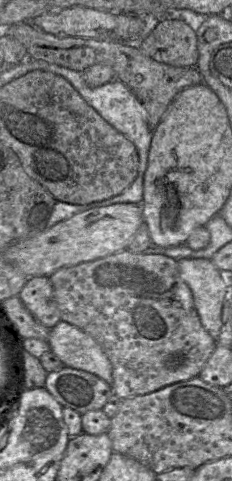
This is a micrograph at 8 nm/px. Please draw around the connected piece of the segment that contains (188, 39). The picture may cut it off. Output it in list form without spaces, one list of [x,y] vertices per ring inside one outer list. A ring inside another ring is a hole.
[[[167,17],[153,22],[153,29],[136,43],[153,60],[174,67],[196,67],[196,32],[181,18]]]

